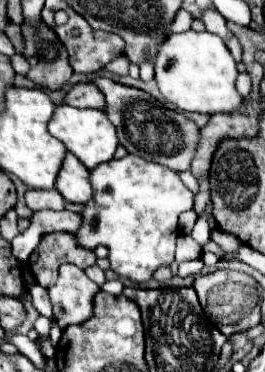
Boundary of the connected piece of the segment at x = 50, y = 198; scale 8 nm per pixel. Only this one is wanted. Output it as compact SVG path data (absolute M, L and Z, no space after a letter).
M28 190L26 192L26 206L32 212L40 210L64 210L66 200L58 190Z

